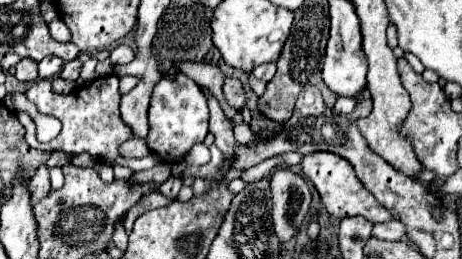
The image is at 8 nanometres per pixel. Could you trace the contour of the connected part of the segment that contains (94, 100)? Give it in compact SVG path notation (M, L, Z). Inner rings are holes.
M116 75L94 79L84 89L76 89L76 91L72 91L68 95L54 93L50 79L38 79L26 91L26 99L32 101L38 107L38 113L54 115L54 117L58 117L62 121L60 135L56 139L52 139L50 143L40 143L36 139L34 119L26 111L16 111L18 121L26 129L26 141L34 149L40 149L40 151L66 151L70 155L88 152L98 161L102 159L106 163L114 163L120 157L120 151L118 151L120 145L134 137L134 131L120 117L120 91L118 91L118 77Z

